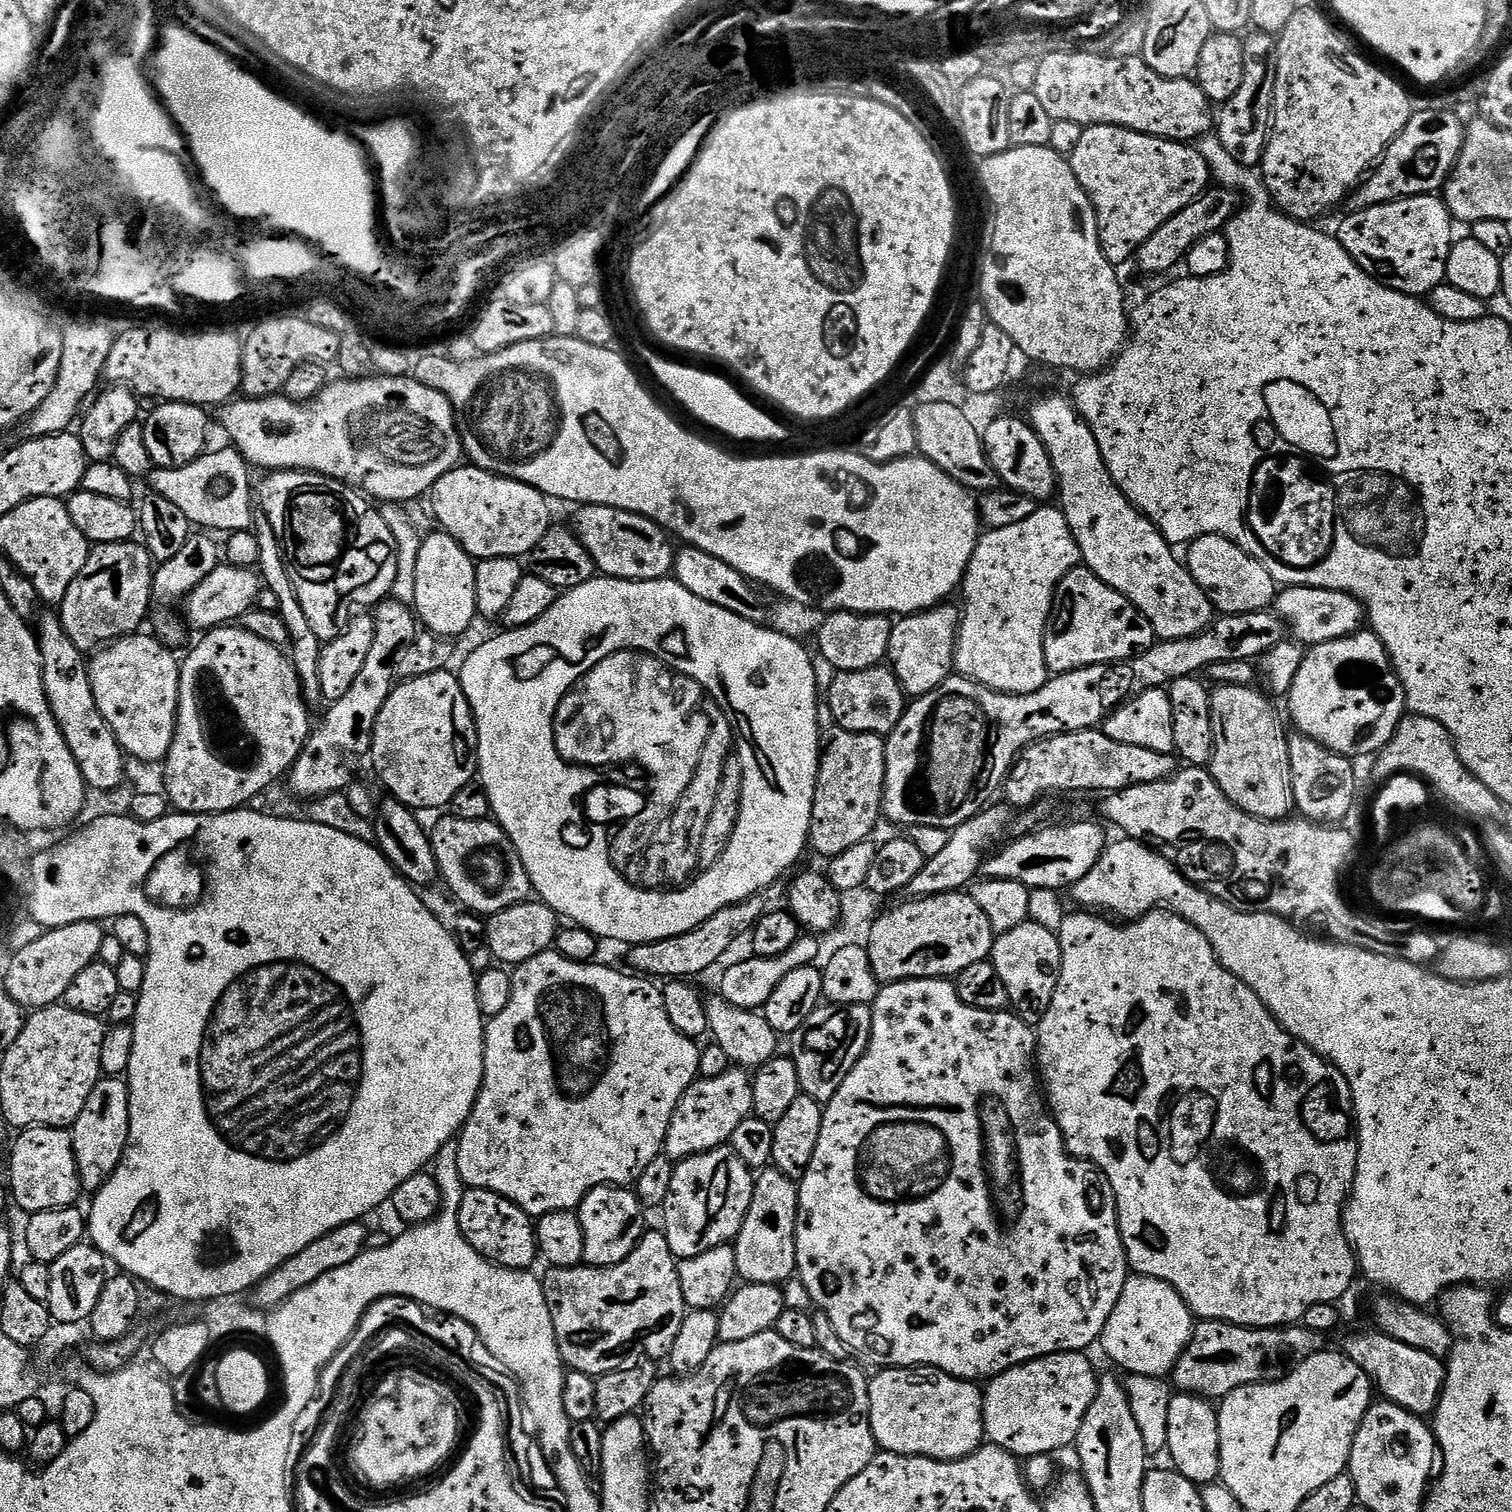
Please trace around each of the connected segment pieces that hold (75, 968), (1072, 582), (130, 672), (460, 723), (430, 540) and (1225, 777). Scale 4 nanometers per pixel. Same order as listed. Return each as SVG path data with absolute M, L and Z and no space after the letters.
M83 920L67 924L61 928L45 931L37 941L21 947L17 956L8 964L4 972L3 991L14 998L25 1010L48 1008L51 1004L61 1003L70 990L70 982L86 970L86 966L97 963L100 947L104 944L103 923Z
M1083 566L1070 570L1056 588L1056 600L1044 631L1044 653L1049 673L1073 672L1095 664L1130 660L1157 643L1150 622L1125 596Z
M133 634L101 647L88 664L94 702L129 757L152 764L163 761L176 729L181 661L155 635Z
M445 670L405 679L393 687L390 698L386 698L378 714L378 722L374 726L371 760L381 782L392 791L389 793L413 810L447 809L454 794L458 794L462 786L477 779L476 719L472 716L468 699L460 685L460 677L455 671Z
M435 530L424 541L419 541L420 549L416 552L416 585L412 588L412 596L416 599L414 611L419 623L423 625L429 633L436 637L455 638L460 636L475 620L478 620L476 611L476 565L466 550L462 550L460 543L443 530Z
M1219 685L1211 698L1211 722L1214 726L1215 750L1208 766L1235 805L1243 812L1263 820L1282 820L1292 802L1289 791L1287 731L1270 704L1271 699L1256 692L1255 687Z

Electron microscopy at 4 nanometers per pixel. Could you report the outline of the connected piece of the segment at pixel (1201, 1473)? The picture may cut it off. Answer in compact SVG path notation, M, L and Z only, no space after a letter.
M1190 1392L1173 1395L1167 1417L1167 1455L1172 1455L1171 1467L1197 1486L1217 1483L1220 1475L1220 1439L1218 1438L1217 1409L1213 1401Z

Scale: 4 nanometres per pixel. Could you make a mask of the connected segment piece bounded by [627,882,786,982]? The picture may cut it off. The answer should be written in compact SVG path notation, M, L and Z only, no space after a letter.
M777 882L756 892L750 898L738 902L734 906L726 906L714 914L714 918L706 918L702 926L690 930L686 934L678 934L674 938L662 938L658 942L646 942L634 944L627 949L628 960L633 964L637 973L648 978L665 976L665 981L684 980L692 978L688 976L700 976L708 972L732 947L736 940L749 935L762 917L773 907L775 900L783 901L786 896L786 888L783 883Z

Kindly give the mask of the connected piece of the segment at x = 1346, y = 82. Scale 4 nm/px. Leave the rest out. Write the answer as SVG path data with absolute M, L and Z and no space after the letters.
M1301 7L1294 18L1286 22L1276 41L1272 133L1258 165L1271 203L1284 215L1301 222L1316 222L1335 204L1343 205L1365 173L1379 161L1394 138L1398 138L1406 122L1410 122L1413 111L1414 105L1407 90L1394 77L1387 76L1370 61L1363 60L1332 29L1331 22L1322 13Z

